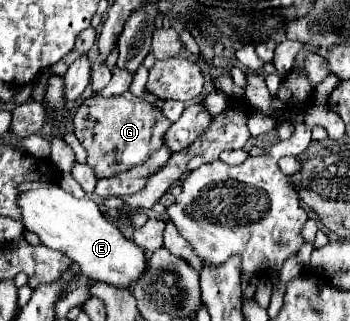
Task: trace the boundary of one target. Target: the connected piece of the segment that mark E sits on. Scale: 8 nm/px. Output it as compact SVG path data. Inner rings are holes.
M25 181L17 185L17 205L25 229L39 235L41 243L49 249L65 253L81 267L81 273L93 281L103 281L115 287L131 287L141 271L145 271L145 251L133 241L127 241L115 223L101 215L99 205L89 197L73 197L57 183Z

